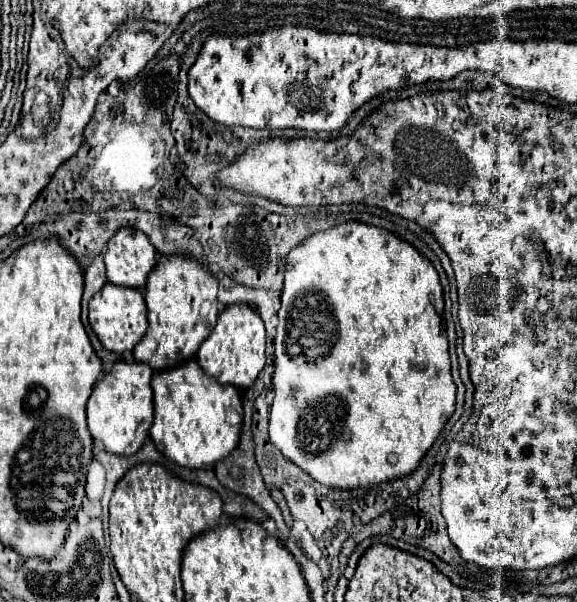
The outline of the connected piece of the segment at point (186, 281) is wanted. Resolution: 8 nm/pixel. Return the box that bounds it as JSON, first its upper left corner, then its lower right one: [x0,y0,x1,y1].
[133,255,221,371]

